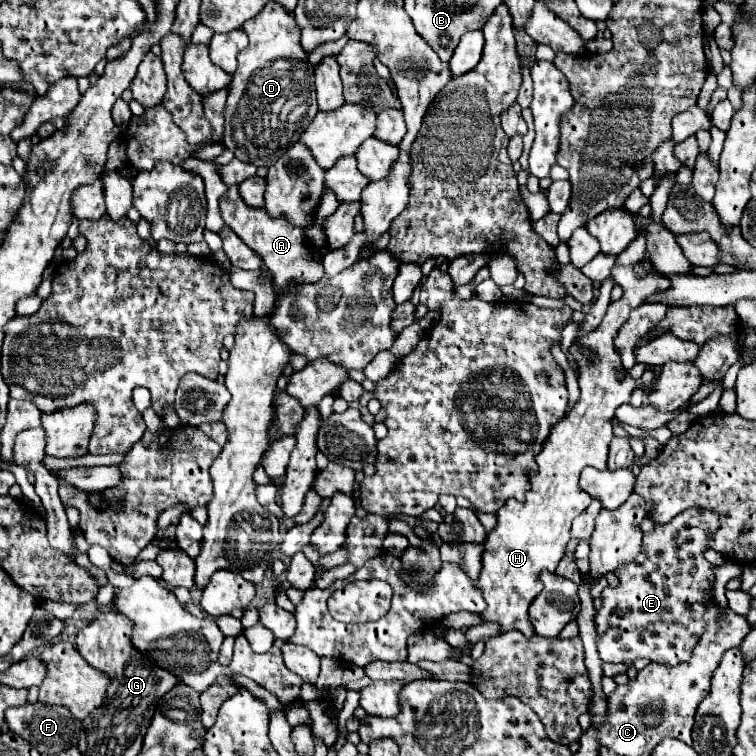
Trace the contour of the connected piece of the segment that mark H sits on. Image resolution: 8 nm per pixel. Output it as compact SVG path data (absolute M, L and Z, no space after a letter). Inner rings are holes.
M615 267L611 275L613 281L621 285L623 297L609 305L605 319L595 331L583 335L579 343L571 345L571 353L581 369L579 375L581 399L571 409L571 413L565 415L553 427L549 441L543 445L543 451L537 455L539 471L531 473L533 487L527 491L525 501L509 499L497 511L497 525L485 537L483 543L483 569L477 581L477 589L483 593L487 601L487 609L479 617L481 621L497 623L501 633L507 633L511 629L521 631L525 637L531 637L535 633L527 609L535 599L535 593L541 593L543 589L539 575L543 569L555 573L555 567L565 555L565 547L571 539L571 531L569 531L571 521L577 515L581 515L591 503L591 497L587 497L587 493L579 489L579 473L585 467L607 469L607 451L613 439L611 417L615 409L625 401L629 401L635 387L649 389L655 379L651 371L645 371L643 377L637 381L631 379L631 375L627 375L623 381L617 381L617 373L623 371L623 367L613 347L613 339L617 337L619 327L629 319L631 309L645 303L645 299L655 291L667 289L671 281L655 269L639 279L633 273L633 267ZM579 347L589 347L595 353L595 359L585 361L579 353Z

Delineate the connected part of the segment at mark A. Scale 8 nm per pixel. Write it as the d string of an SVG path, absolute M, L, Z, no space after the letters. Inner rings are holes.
M237 187L227 189L219 201L219 207L223 221L239 235L245 245L249 245L263 259L263 265L273 275L275 289L285 289L291 285L291 281L299 281L299 285L303 285L315 283L323 277L323 261L315 261L315 257L307 253L307 235L303 229L293 227L285 217L269 217L265 209L251 209L243 203Z

